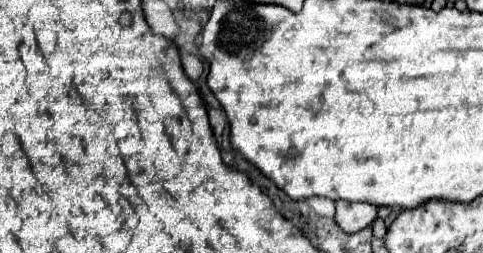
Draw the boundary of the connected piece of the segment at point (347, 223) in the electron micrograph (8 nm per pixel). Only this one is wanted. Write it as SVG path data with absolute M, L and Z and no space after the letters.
M337 200L335 208L337 208L335 222L347 234L367 228L377 218L377 208L371 204L355 204L355 202Z

